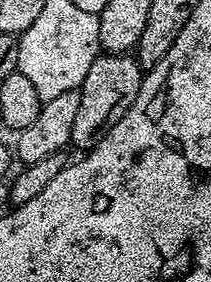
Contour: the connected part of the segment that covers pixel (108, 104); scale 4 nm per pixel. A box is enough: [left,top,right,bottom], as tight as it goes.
[71,53,141,152]

